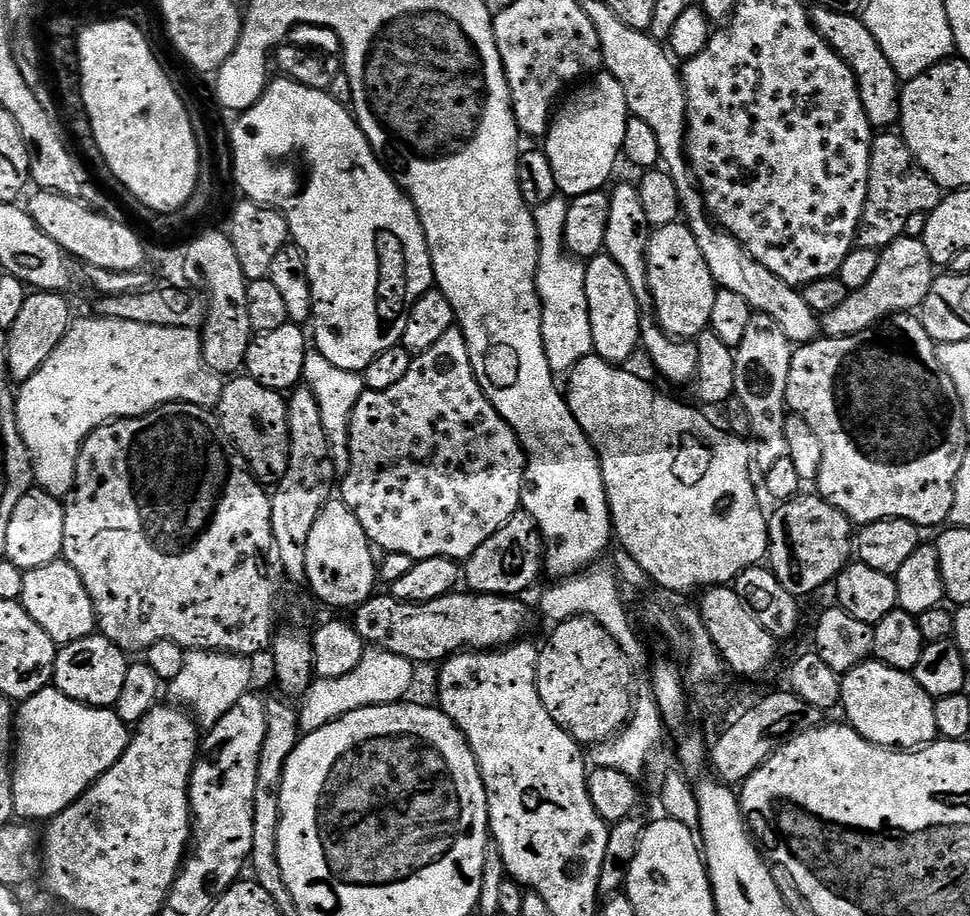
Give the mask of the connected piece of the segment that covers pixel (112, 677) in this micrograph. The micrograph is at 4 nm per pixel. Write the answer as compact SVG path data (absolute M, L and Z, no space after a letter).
M93 634L78 642L63 645L56 654L54 687L62 694L92 708L112 708L126 682L129 657L105 636Z

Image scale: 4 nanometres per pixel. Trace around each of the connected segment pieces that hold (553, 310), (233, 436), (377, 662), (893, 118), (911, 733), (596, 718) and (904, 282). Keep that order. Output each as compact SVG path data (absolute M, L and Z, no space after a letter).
M561 195L550 198L550 202L542 202L532 214L538 234L538 266L536 267L536 293L540 295L542 306L542 346L546 350L546 362L550 362L550 370L554 374L571 373L572 367L582 362L594 352L594 334L590 330L590 306L586 302L586 270L587 263L568 251L564 244L566 234L566 210L568 200Z
M247 374L237 375L229 379L222 390L218 423L257 480L279 482L284 477L290 462L290 422L288 401L281 393L262 386Z
M365 647L362 662L358 662L358 666L350 670L350 674L342 674L342 678L313 679L311 687L303 695L304 705L301 703L298 708L301 733L322 730L322 726L354 710L401 703L416 680L416 672L417 665L398 654L392 654L390 650Z
M816 6L811 9L810 15L816 29L822 33L824 39L835 48L838 55L848 63L850 70L855 74L860 87L862 106L866 110L866 118L872 123L873 129L891 129L900 119L902 82L894 66L890 66L890 58L882 54L882 46L878 46L874 34L870 34L870 30L859 15L850 12L835 12L829 8Z
M869 658L843 673L840 704L844 708L843 719L850 727L862 738L883 748L919 750L940 736L938 722L934 719L934 697L918 686L912 672L886 666L875 658Z
M575 616L559 621L548 636L544 648L539 649L540 657L536 667L536 685L538 698L546 706L546 714L569 732L581 746L595 746L601 740L611 737L625 723L630 712L630 701L634 695L634 668L628 655L606 634L606 630L597 620L589 616Z
M901 236L890 247L880 252L878 270L874 270L874 275L871 276L870 282L866 282L866 286L849 292L842 306L823 313L823 335L828 338L846 338L862 334L862 330L870 330L890 316L915 313L924 303L926 294L930 294L933 279L934 265L923 239Z

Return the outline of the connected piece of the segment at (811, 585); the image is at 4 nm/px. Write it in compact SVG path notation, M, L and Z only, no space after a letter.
M801 494L793 500L785 500L775 505L776 509L768 516L768 554L767 563L772 573L798 598L812 596L819 588L824 588L833 583L841 570L854 560L854 525L852 519L842 510L830 506L819 494Z

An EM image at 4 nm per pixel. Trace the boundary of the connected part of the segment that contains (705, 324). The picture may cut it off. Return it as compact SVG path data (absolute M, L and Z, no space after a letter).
M687 223L662 226L649 235L648 281L652 291L652 308L664 331L671 336L696 338L709 327L718 289Z

